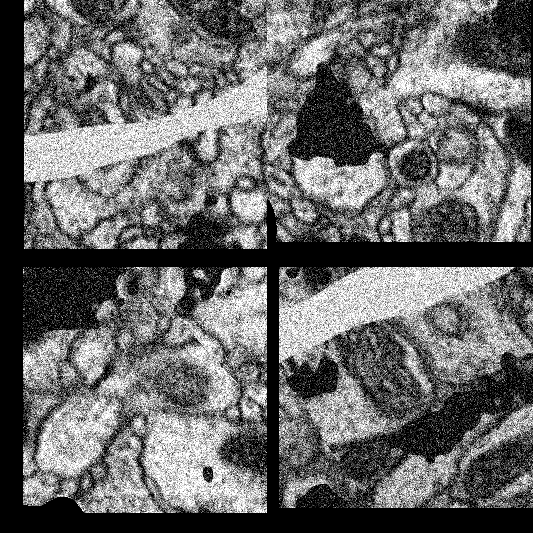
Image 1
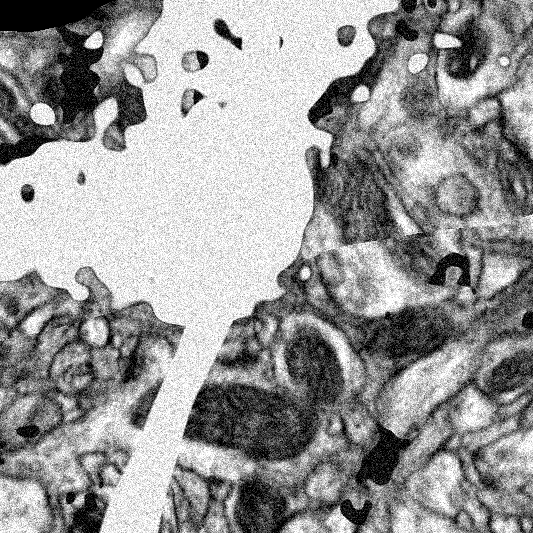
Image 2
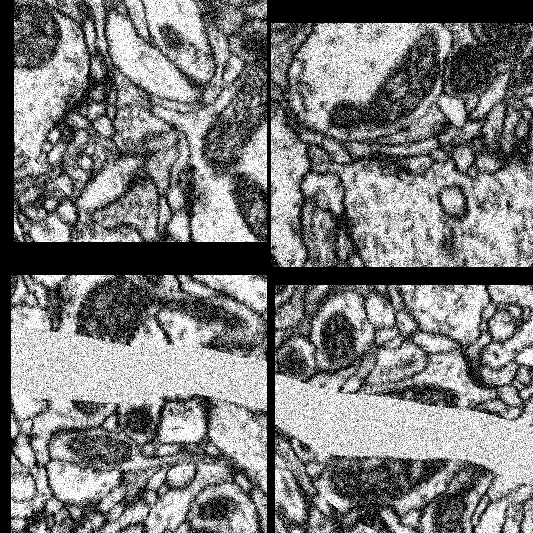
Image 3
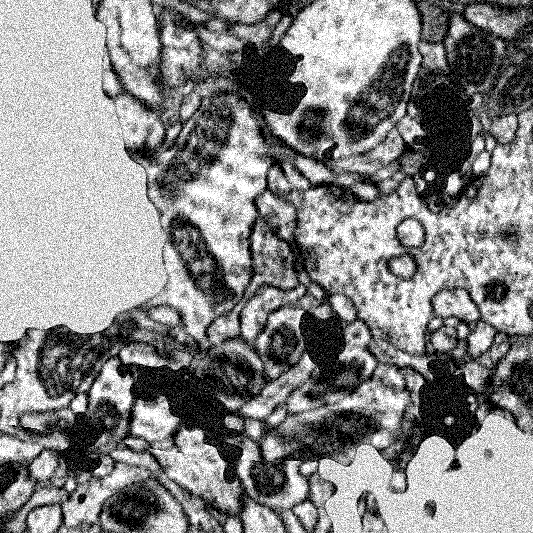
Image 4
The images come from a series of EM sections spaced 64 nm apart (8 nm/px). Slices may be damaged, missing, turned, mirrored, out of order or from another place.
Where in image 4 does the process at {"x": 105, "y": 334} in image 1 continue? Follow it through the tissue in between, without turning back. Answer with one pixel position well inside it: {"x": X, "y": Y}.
{"x": 261, "y": 526}

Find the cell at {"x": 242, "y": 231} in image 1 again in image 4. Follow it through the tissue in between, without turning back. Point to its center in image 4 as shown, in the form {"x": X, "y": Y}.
{"x": 505, "y": 240}

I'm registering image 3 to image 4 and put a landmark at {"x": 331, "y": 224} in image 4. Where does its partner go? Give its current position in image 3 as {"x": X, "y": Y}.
{"x": 377, "y": 191}

